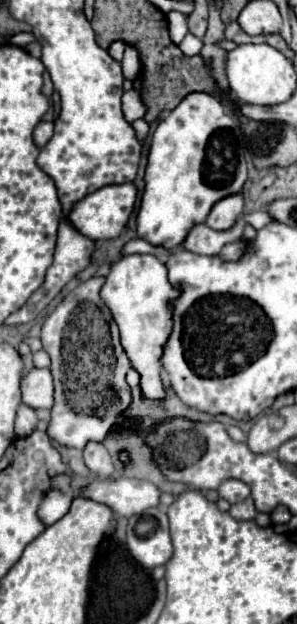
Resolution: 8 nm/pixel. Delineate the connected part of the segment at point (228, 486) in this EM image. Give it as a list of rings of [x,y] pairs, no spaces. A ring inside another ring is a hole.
[[[228,479],[220,485],[218,489],[220,497],[224,497],[228,503],[242,503],[251,495],[251,490],[246,483],[238,481],[238,479]]]

